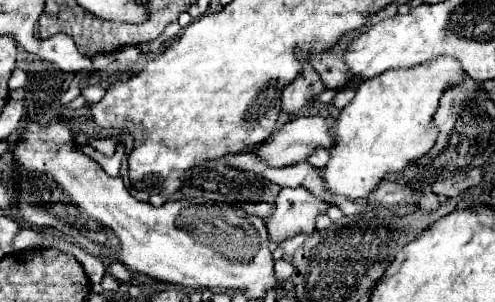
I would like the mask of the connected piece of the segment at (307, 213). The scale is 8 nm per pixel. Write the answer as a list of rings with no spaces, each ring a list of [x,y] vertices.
[[[280,189],[276,197],[276,211],[266,219],[268,233],[274,241],[286,241],[296,233],[312,233],[316,229],[314,217],[324,211],[324,203],[310,195],[310,191]]]

